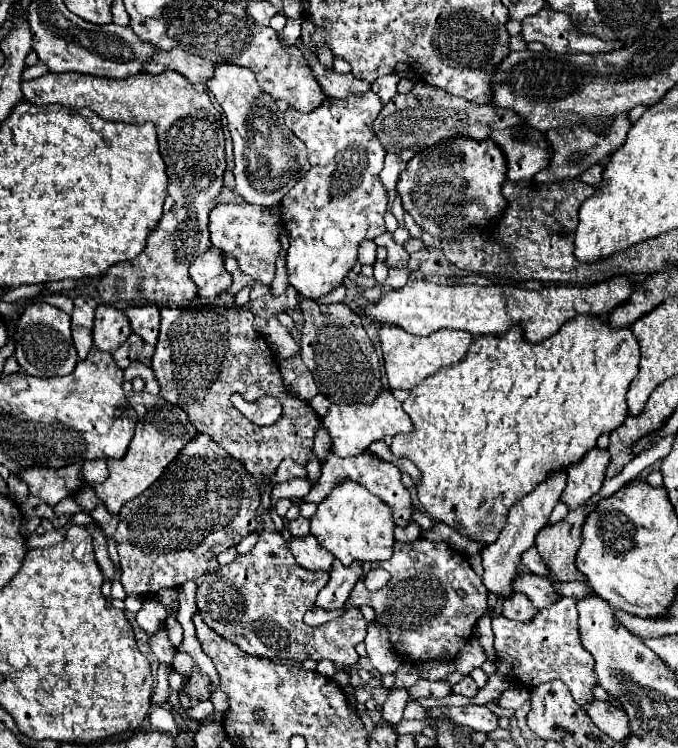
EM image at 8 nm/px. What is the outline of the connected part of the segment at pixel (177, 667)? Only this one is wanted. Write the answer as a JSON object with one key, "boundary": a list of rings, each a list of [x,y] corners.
{"boundary":[[[179,652],[177,658],[173,659],[173,669],[184,676],[190,676],[193,671],[193,659],[184,652]]]}

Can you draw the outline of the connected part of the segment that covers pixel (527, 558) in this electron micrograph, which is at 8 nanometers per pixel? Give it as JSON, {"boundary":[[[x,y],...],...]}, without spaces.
{"boundary":[[[535,547],[527,549],[527,553],[523,553],[521,563],[523,563],[531,573],[535,573],[535,575],[541,575],[541,577],[547,575],[547,567],[543,565],[543,559],[539,557],[539,553],[537,553]]]}

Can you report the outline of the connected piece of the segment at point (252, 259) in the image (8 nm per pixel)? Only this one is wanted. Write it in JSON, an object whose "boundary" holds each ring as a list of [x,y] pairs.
{"boundary":[[[217,205],[209,217],[209,231],[213,233],[213,247],[229,257],[235,257],[239,269],[253,279],[271,285],[275,275],[275,261],[279,257],[279,219],[269,209],[259,205]]]}

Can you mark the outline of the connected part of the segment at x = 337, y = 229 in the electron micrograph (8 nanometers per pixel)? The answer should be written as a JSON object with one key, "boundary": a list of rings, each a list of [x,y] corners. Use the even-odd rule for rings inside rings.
{"boundary":[[[367,91],[363,95],[349,93],[345,99],[325,99],[323,105],[319,105],[319,109],[315,109],[311,113],[299,113],[299,111],[293,111],[291,107],[285,111],[285,125],[305,143],[307,157],[309,157],[309,163],[311,163],[311,169],[295,183],[295,187],[281,201],[281,219],[283,219],[283,227],[289,231],[289,241],[291,241],[291,247],[289,247],[289,253],[287,253],[287,279],[289,279],[289,285],[293,285],[307,299],[319,299],[319,297],[327,295],[329,291],[333,291],[335,287],[339,287],[341,281],[351,271],[351,267],[357,263],[359,243],[363,239],[375,239],[377,235],[387,231],[385,223],[383,223],[383,215],[387,211],[387,191],[385,191],[385,187],[379,179],[379,171],[383,169],[383,157],[385,157],[387,151],[383,149],[383,145],[379,143],[379,139],[375,137],[375,131],[373,131],[373,121],[379,115],[381,109],[383,109],[383,103],[379,101],[379,97],[375,97],[375,93],[371,93],[371,91]]]}

